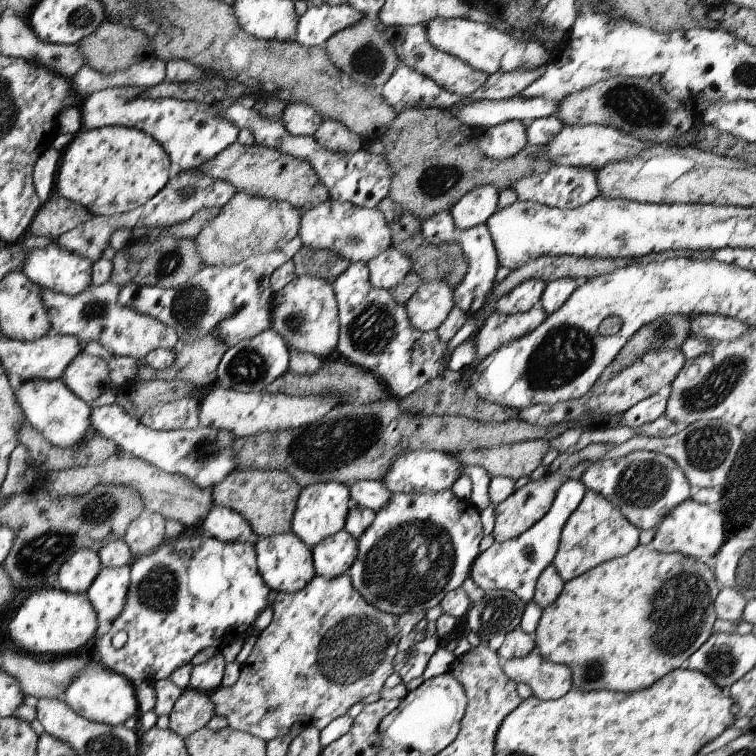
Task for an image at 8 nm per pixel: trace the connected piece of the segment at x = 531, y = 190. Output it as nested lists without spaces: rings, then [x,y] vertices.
[[[554,165],[540,176],[522,178],[511,186],[518,194],[518,201],[537,202],[560,210],[578,208],[600,195],[597,171],[586,167]]]

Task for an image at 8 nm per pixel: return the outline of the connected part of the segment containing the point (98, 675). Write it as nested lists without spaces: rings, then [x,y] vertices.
[[[96,663],[86,666],[86,670],[78,674],[77,680],[69,686],[66,694],[62,694],[61,699],[69,703],[79,715],[92,722],[116,726],[116,724],[122,724],[132,714],[137,716],[138,700],[134,696],[134,688],[129,679],[124,678],[124,675],[118,676],[116,671],[111,671],[106,667],[98,667]]]

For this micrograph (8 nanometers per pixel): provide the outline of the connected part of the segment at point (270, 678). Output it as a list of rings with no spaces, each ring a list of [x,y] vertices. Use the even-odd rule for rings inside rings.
[[[348,573],[342,574],[342,576],[336,576],[336,578],[322,578],[322,576],[316,575],[312,582],[306,584],[306,588],[302,588],[294,594],[284,593],[280,591],[274,602],[271,604],[273,610],[273,618],[269,626],[262,630],[261,633],[254,633],[248,643],[248,651],[250,656],[246,658],[246,661],[241,663],[241,669],[239,672],[238,680],[234,686],[230,688],[220,685],[220,708],[222,708],[222,714],[226,714],[227,726],[232,729],[240,731],[246,731],[250,734],[257,735],[258,738],[265,739],[267,743],[274,738],[281,738],[287,736],[288,731],[294,724],[302,724],[302,726],[315,726],[319,731],[324,730],[330,722],[335,718],[342,715],[346,715],[346,712],[356,702],[364,700],[365,697],[373,692],[380,692],[386,678],[390,674],[394,674],[394,658],[398,652],[397,643],[400,638],[400,630],[398,630],[398,616],[394,614],[386,614],[382,610],[378,610],[376,606],[372,606],[370,602],[366,602],[360,593],[354,590],[352,586],[352,580]]]

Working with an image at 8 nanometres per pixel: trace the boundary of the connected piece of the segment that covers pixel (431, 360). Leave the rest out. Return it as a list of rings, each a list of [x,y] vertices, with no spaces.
[[[356,262],[346,268],[346,272],[336,279],[333,286],[338,306],[339,339],[336,349],[352,364],[361,366],[371,372],[389,389],[392,396],[401,400],[410,396],[414,390],[424,386],[426,382],[440,376],[447,368],[448,343],[442,342],[437,330],[421,331],[412,326],[406,306],[400,306],[391,290],[374,288],[369,280],[369,268],[365,262]]]

